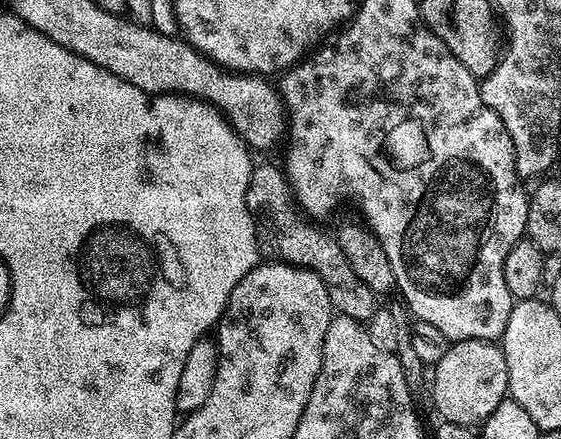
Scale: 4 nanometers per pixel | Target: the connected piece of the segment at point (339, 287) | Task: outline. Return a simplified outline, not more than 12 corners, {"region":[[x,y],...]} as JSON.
{"region":[[253,165],[246,200],[265,259],[312,270],[336,314],[364,324],[378,296],[287,173]]}

